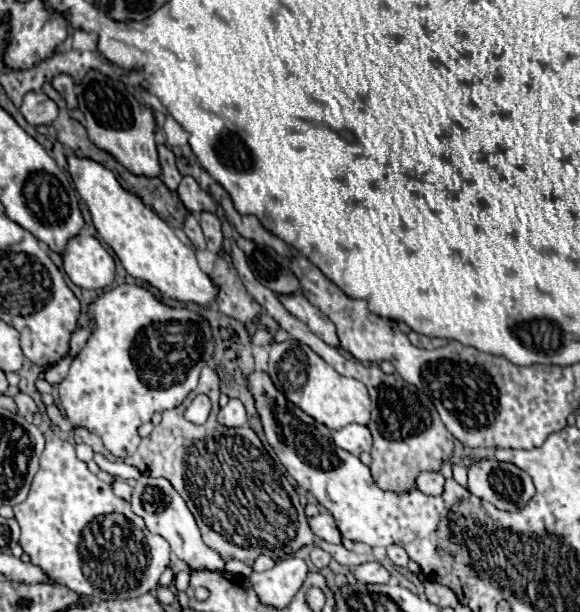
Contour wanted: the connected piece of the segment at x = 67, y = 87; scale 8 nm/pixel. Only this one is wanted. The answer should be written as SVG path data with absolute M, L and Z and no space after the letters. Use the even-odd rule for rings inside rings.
M58 74L54 80L52 80L52 86L64 96L68 108L76 108L78 106L78 100L76 100L76 94L74 94L74 80L68 76L68 74Z

